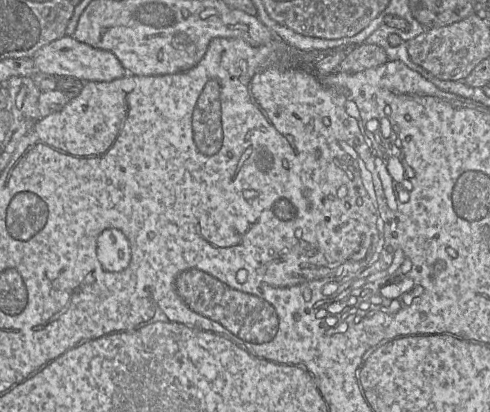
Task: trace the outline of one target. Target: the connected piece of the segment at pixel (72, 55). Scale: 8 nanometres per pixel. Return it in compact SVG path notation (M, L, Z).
M68 35L41 47L32 58L37 72L54 76L75 77L83 82L109 82L127 74L119 59L112 52L94 48Z

